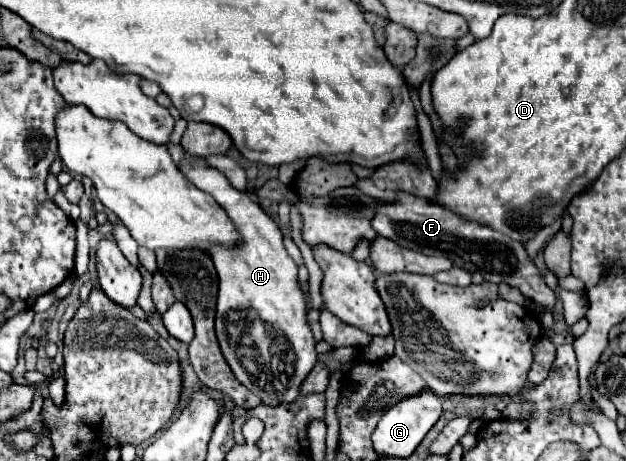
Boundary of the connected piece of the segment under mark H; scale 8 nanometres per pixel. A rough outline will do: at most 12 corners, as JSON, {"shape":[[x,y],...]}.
{"shape":[[181,171],[227,211],[215,331],[237,381],[293,403],[317,363],[277,223],[221,171]]}

